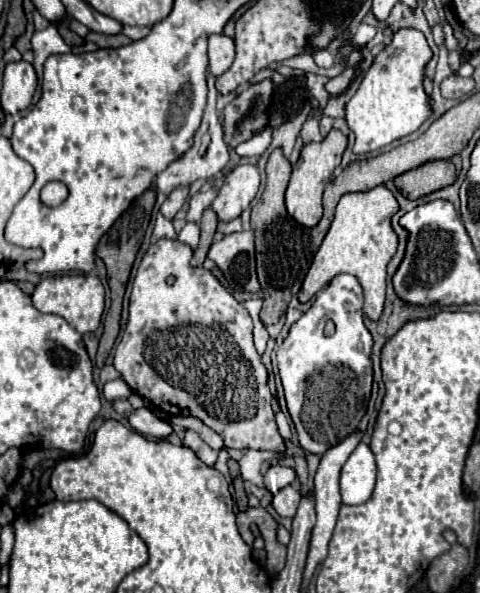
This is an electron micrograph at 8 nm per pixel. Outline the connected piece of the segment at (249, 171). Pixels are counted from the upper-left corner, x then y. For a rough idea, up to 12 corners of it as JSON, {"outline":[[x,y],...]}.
{"outline":[[255,164],[225,176],[211,204],[219,220],[233,220],[259,190]]}

